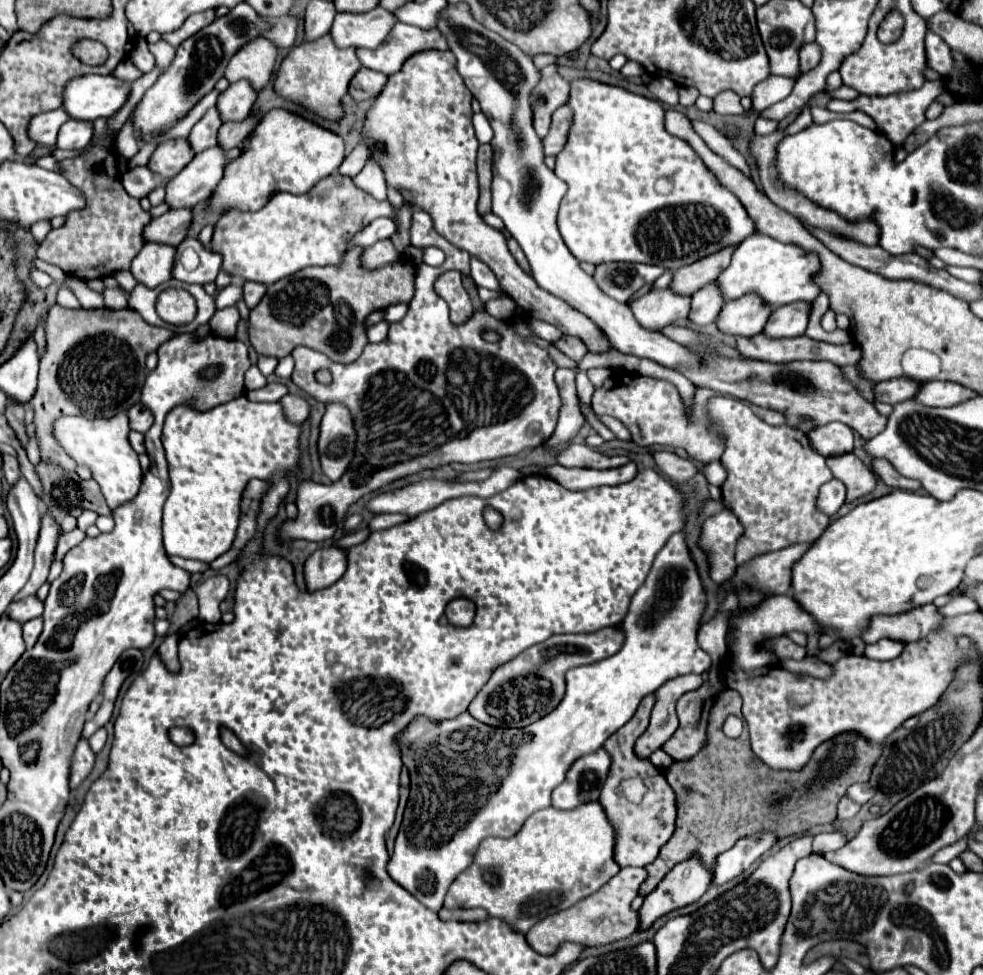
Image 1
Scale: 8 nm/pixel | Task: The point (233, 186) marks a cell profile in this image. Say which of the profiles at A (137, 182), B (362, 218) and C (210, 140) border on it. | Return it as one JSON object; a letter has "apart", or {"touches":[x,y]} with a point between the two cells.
{"A":"apart","B":{"touches":[278,192]},"C":"apart"}

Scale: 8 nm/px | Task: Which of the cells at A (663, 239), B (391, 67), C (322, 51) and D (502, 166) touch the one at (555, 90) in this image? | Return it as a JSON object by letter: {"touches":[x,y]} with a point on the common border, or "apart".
{"A":{"touches":[568,94]},"B":"apart","C":"apart","D":{"touches":[532,108]}}

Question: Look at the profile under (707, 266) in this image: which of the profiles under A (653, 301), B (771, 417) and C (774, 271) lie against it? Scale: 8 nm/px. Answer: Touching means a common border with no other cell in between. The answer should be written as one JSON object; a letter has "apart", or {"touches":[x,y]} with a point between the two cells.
{"A":{"touches":[679,293]},"B":"apart","C":{"touches":[728,264]}}

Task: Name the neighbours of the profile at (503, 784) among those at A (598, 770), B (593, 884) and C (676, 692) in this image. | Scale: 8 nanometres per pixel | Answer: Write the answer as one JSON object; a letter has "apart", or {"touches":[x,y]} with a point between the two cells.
{"A":{"touches":[569,769]},"B":{"touches":[487,837]},"C":{"touches":[677,677]}}

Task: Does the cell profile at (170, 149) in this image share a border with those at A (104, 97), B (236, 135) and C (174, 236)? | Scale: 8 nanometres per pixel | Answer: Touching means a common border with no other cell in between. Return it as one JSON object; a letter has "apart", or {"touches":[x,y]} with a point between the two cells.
{"A":"apart","B":"apart","C":"apart"}

